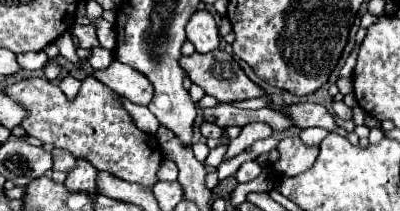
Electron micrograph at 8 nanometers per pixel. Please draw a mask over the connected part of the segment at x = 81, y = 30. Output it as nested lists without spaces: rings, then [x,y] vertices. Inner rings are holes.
[[[73,24],[71,30],[73,30],[73,36],[79,40],[79,48],[90,49],[91,46],[99,44],[97,38],[95,38],[95,28],[91,24],[87,24],[87,26]]]

